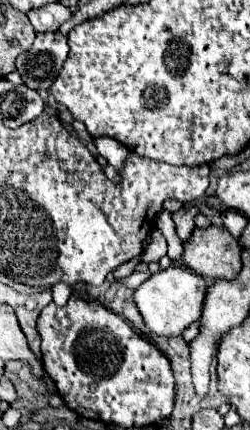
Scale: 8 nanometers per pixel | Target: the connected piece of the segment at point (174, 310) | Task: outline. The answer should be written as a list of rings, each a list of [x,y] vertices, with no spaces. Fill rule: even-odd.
[[[171,265],[165,271],[159,271],[151,275],[147,281],[143,281],[133,295],[133,301],[143,317],[143,323],[147,329],[155,335],[163,337],[177,337],[181,335],[197,317],[201,317],[203,301],[207,295],[207,283],[201,275],[181,267],[181,265]]]

